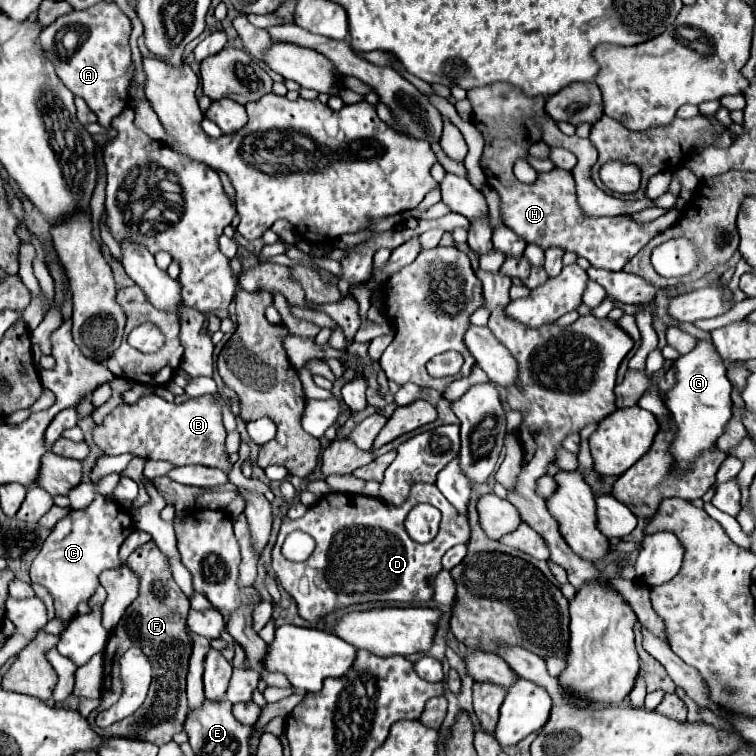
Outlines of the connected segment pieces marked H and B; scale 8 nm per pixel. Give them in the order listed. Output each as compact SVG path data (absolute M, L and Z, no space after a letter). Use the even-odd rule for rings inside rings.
M505 84L471 88L467 98L473 106L473 124L483 132L485 152L481 156L481 166L489 178L489 186L501 196L503 222L525 242L537 244L543 250L555 246L565 252L575 252L577 256L587 258L595 268L621 270L651 238L655 238L655 234L661 234L677 220L675 208L653 222L637 222L629 216L585 218L577 206L573 176L565 170L538 173L533 184L519 182L513 174L513 162L517 158L526 159L528 148L541 140L535 116L543 114L545 98L525 98L519 90ZM539 186L543 192L539 192Z
M149 394L135 404L123 404L115 408L101 426L93 430L95 444L103 454L131 452L145 460L167 460L175 466L201 464L219 468L225 474L231 472L231 462L225 452L225 428L221 422L221 408L213 402L213 396L191 398L185 404L167 402L157 394Z

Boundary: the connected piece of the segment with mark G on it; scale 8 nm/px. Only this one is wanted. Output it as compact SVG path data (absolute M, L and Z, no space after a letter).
M699 340L699 346L695 346L689 354L685 354L683 358L679 358L675 362L675 368L677 368L677 374L675 374L677 382L665 394L665 404L667 404L667 408L671 412L671 420L675 424L675 436L673 436L671 446L669 446L669 454L673 458L673 462L671 462L671 476L673 478L681 478L683 474L687 474L693 468L695 460L703 452L711 450L717 444L717 440L725 434L727 422L731 420L731 388L733 386L731 386L731 382L727 378L727 370L723 366L723 362L721 362L715 346L709 344L709 342L703 342L703 340Z

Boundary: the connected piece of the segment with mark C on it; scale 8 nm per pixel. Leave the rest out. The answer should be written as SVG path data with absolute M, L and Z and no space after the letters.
M97 496L87 510L69 512L67 518L57 522L45 540L41 552L31 564L31 582L41 584L53 596L55 614L65 626L75 618L77 606L85 602L99 586L99 574L107 568L119 568L119 548L133 532L133 520L125 508L109 498Z

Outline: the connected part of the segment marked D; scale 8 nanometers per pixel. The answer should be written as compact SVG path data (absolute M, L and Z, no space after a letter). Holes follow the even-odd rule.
M413 484L409 498L399 508L389 508L377 498L357 494L327 494L315 502L303 518L283 518L273 548L273 570L281 586L297 602L301 618L315 622L335 608L361 602L429 602L433 594L429 588L429 576L441 570L441 556L451 546L467 542L467 518L461 518L433 484ZM419 502L435 506L443 516L439 534L429 544L417 544L411 540L403 526L407 512ZM295 530L307 532L317 544L305 562L291 562L281 554L287 534Z

